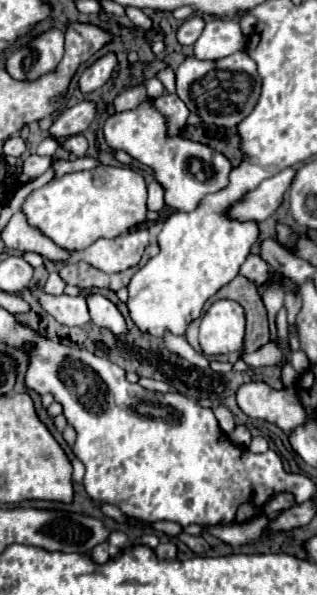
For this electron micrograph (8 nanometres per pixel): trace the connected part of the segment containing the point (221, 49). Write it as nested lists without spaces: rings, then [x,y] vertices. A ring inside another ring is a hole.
[[[217,17],[205,25],[201,37],[193,47],[197,59],[215,61],[245,49],[245,35],[239,29],[239,21]]]

